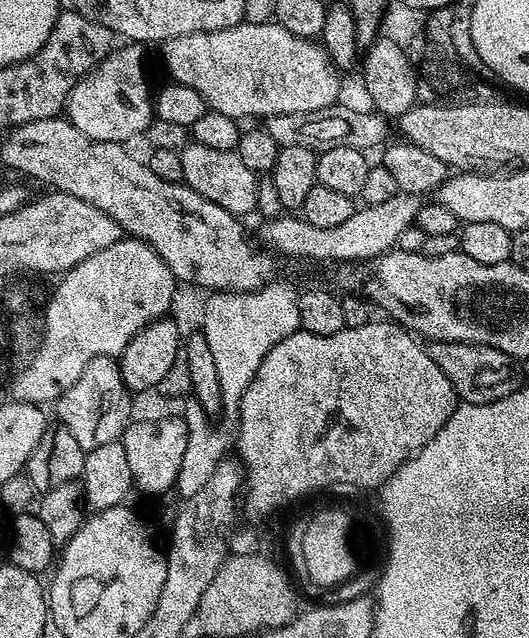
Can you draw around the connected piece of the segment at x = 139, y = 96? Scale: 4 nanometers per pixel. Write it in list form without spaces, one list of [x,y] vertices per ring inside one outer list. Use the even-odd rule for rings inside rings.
[[[138,44],[122,45],[95,70],[83,76],[66,98],[65,117],[94,142],[129,143],[129,138],[144,133],[150,121],[154,122],[156,118],[155,99],[146,79],[146,66],[142,63],[143,47]]]

